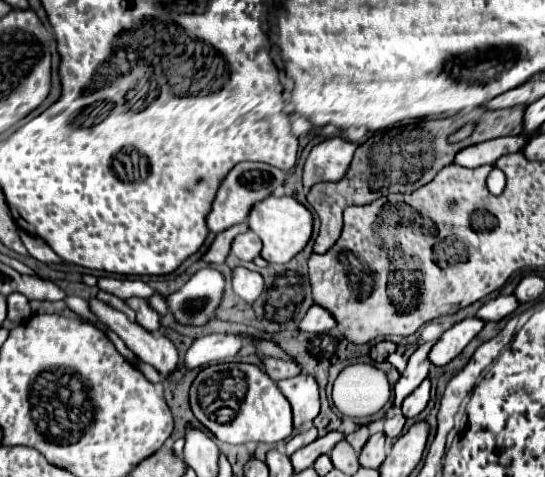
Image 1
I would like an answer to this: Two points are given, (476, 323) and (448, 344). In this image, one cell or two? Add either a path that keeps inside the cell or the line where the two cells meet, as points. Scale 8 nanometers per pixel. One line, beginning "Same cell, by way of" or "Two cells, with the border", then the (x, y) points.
Same cell, by way of (451, 337)

